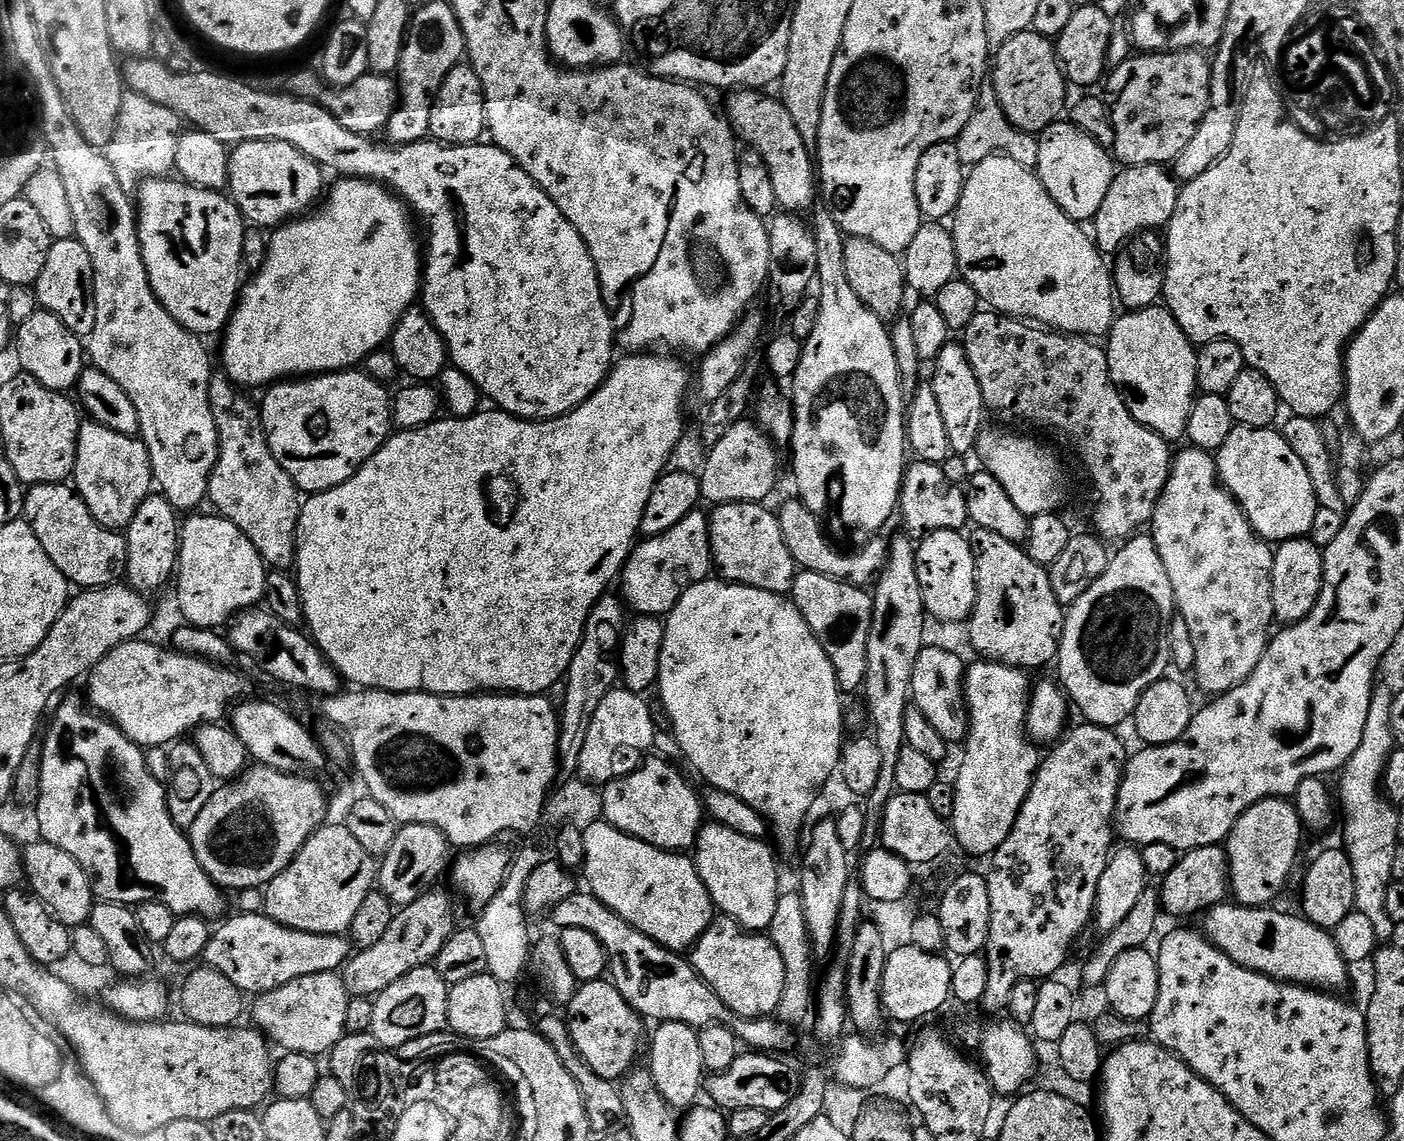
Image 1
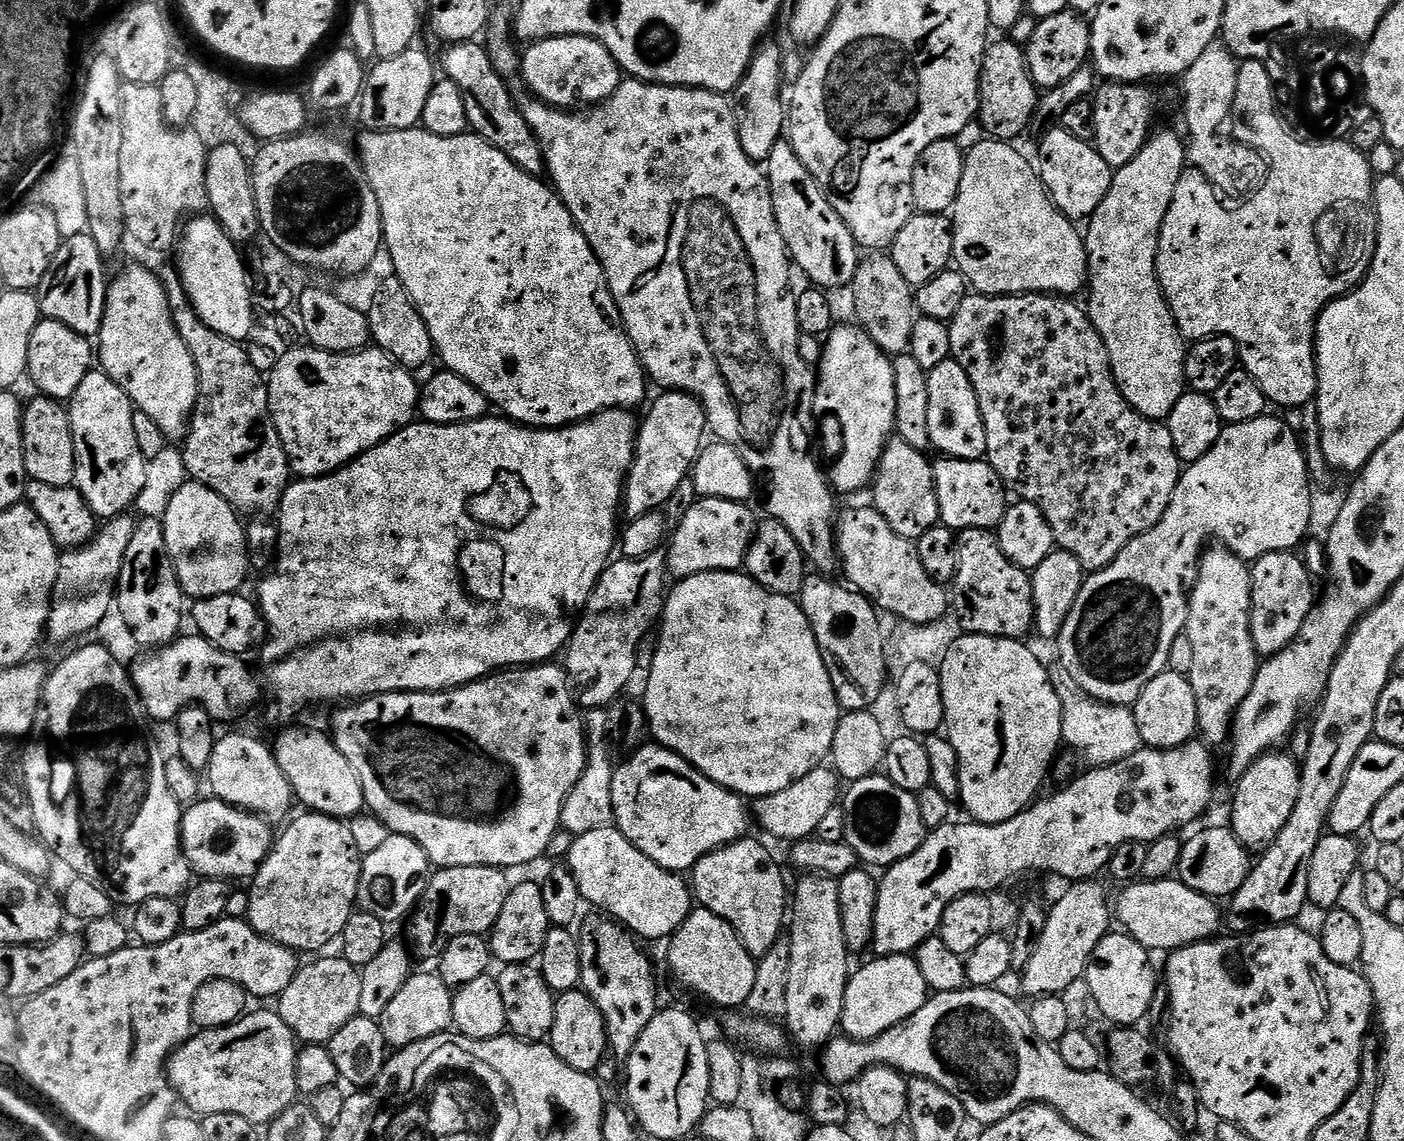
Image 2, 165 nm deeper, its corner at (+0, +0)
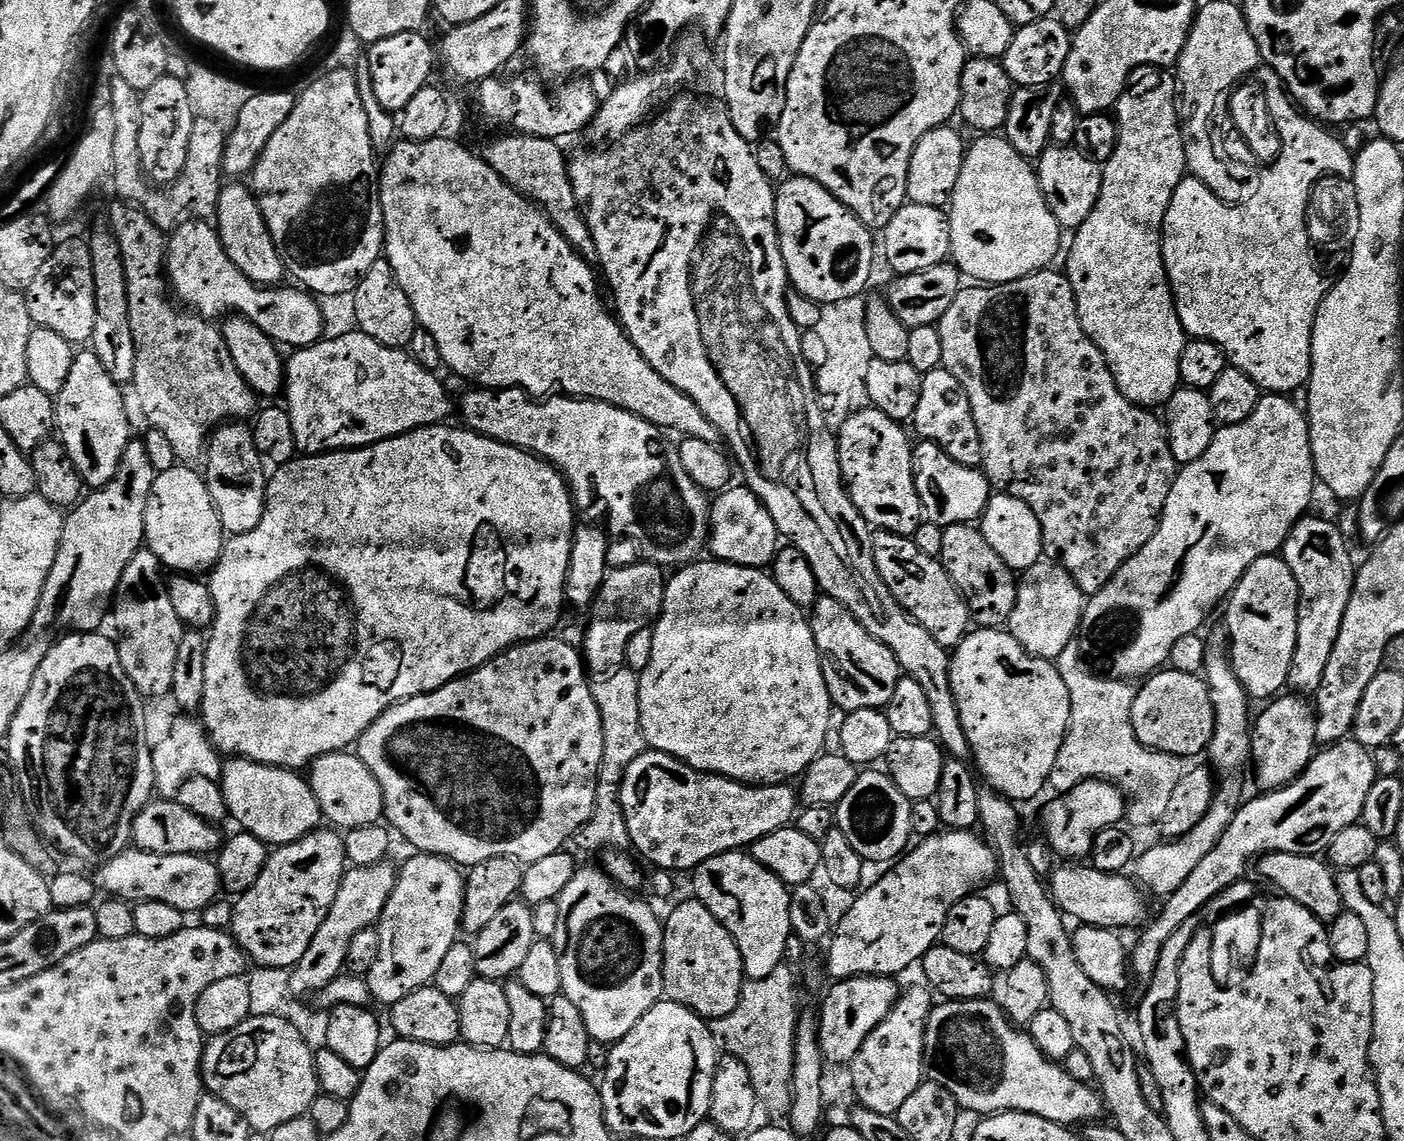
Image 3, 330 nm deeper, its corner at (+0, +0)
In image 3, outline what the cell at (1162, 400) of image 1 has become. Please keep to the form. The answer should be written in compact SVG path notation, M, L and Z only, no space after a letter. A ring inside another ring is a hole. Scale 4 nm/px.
M1151 66L1137 68L1132 73L1131 78L1128 79L1128 87L1124 89L1124 95L1120 97L1120 101L1116 104L1114 120L1118 125L1116 149L1112 151L1108 160L1103 161L1102 190L1098 194L1098 202L1094 206L1090 218L1086 218L1086 222L1082 222L1082 226L1075 229L1073 236L1076 237L1073 238L1072 249L1068 252L1066 275L1076 295L1076 309L1078 310L1078 318L1082 322L1082 330L1086 330L1086 334L1092 339L1094 346L1098 346L1098 350L1102 350L1102 354L1114 374L1114 382L1118 386L1118 390L1122 390L1122 394L1131 404L1138 404L1142 408L1156 410L1167 405L1169 398L1176 393L1177 388L1181 387L1180 363L1182 362L1182 350L1189 342L1189 337L1178 318L1176 299L1172 296L1172 287L1164 269L1164 242L1162 239L1164 215L1166 210L1170 210L1174 190L1178 190L1180 183L1186 179L1187 162L1184 153L1184 136L1181 132L1181 109L1178 107L1177 77L1166 68L1153 68Z

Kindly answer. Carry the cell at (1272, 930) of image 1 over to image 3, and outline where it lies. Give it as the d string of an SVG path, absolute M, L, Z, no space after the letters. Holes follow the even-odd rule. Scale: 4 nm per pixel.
M1085 866L1085 868L1068 867L1072 868L1060 868L1053 874L1052 884L1050 880L1052 899L1055 900L1065 917L1072 919L1073 916L1074 919L1080 920L1076 922L1090 928L1110 928L1113 930L1136 927L1139 929L1149 919L1148 904L1144 901L1146 899L1145 893L1131 879L1128 881L1127 875L1100 872L1091 866Z

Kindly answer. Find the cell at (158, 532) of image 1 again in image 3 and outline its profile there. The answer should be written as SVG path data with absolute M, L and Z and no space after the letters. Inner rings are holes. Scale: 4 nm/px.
M141 550L134 554L134 558L130 558L130 566L126 566L120 584L116 587L114 616L115 612L117 632L115 635L118 637L116 649L120 655L122 670L126 670L130 682L134 682L140 695L145 698L171 693L174 686L174 662L178 658L178 646L182 642L186 626L178 618L174 602L170 600L166 569L153 552Z

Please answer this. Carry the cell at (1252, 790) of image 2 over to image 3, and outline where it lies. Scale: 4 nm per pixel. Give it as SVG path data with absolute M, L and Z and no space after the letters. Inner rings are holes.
M1284 694L1281 695L1279 698L1273 699L1271 703L1267 705L1268 708L1265 710L1261 716L1257 715L1254 720L1254 727L1251 731L1252 733L1252 758L1251 763L1254 765L1256 764L1256 780L1258 783L1261 784L1261 789L1264 792L1274 792L1278 788L1285 788L1287 784L1292 784L1298 777L1301 776L1308 769L1308 763L1312 760L1314 753L1317 751L1318 748L1318 741L1316 738L1316 710L1315 707L1307 699L1301 698L1299 695L1296 694Z

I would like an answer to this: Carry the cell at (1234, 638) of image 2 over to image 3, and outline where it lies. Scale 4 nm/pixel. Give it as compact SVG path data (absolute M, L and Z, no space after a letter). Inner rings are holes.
M1219 631L1212 637L1207 637L1206 662L1202 673L1202 679L1210 690L1210 702L1214 706L1214 735L1208 743L1206 756L1207 759L1212 759L1210 764L1218 777L1216 793L1210 810L1206 810L1206 818L1202 818L1202 822L1198 822L1198 826L1190 830L1190 834L1177 840L1159 842L1160 844L1154 845L1153 848L1148 848L1145 852L1143 849L1139 853L1134 864L1137 876L1135 879L1145 893L1153 892L1154 895L1160 896L1159 898L1174 894L1174 890L1178 890L1178 886L1182 886L1186 878L1190 878L1190 873L1197 868L1198 862L1202 862L1202 858L1206 858L1206 854L1210 854L1210 850L1218 846L1222 834L1226 834L1230 822L1234 822L1240 805L1246 800L1244 767L1249 767L1252 758L1251 731L1254 727L1254 716L1253 713L1248 713L1249 694L1242 682L1238 682L1238 674L1234 674L1232 669L1227 631Z

